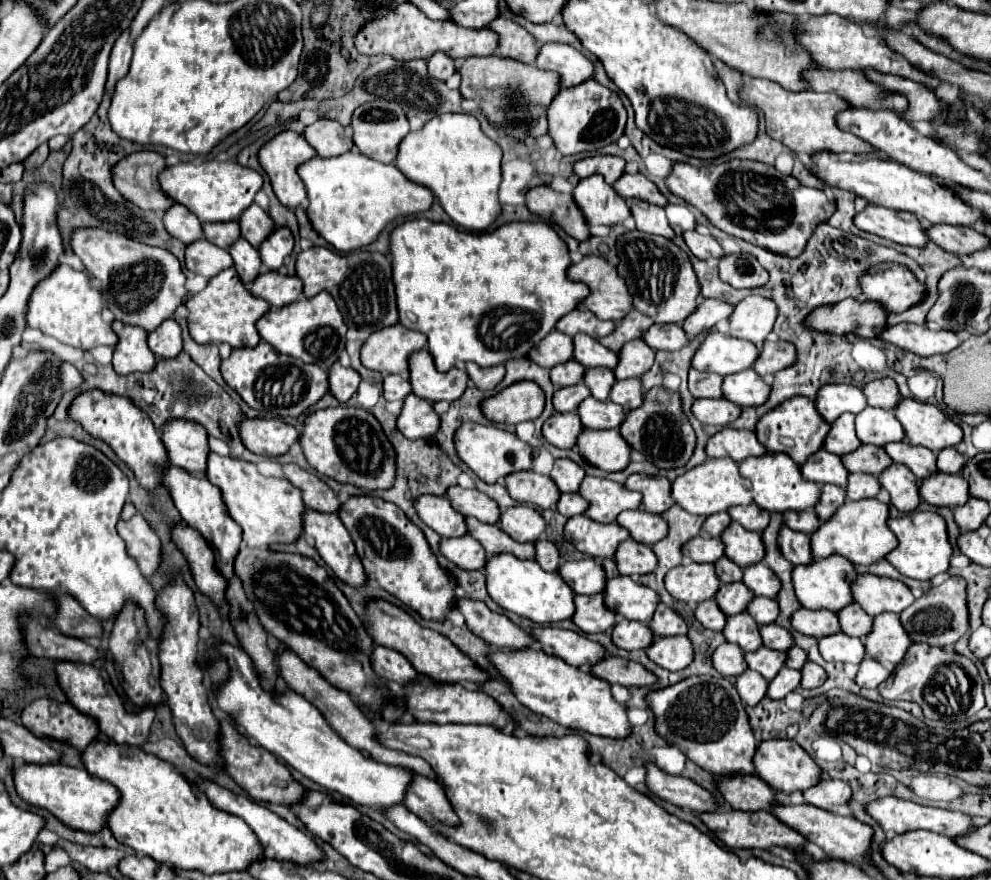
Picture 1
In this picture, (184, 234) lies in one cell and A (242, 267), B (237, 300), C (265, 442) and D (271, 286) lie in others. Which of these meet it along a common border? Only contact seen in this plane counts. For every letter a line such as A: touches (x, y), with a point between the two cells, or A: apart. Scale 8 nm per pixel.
A: apart
B: apart
C: apart
D: apart

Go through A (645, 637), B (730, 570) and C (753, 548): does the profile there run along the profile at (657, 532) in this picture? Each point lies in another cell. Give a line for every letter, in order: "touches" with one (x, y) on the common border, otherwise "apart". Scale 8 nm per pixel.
A: apart
B: apart
C: apart

